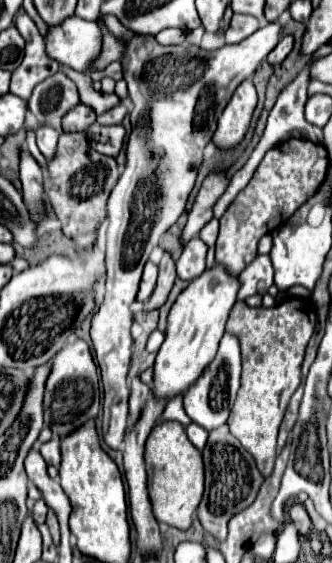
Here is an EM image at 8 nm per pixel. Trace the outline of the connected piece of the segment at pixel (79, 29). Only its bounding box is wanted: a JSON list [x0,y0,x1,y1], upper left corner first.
[46,18,102,72]

